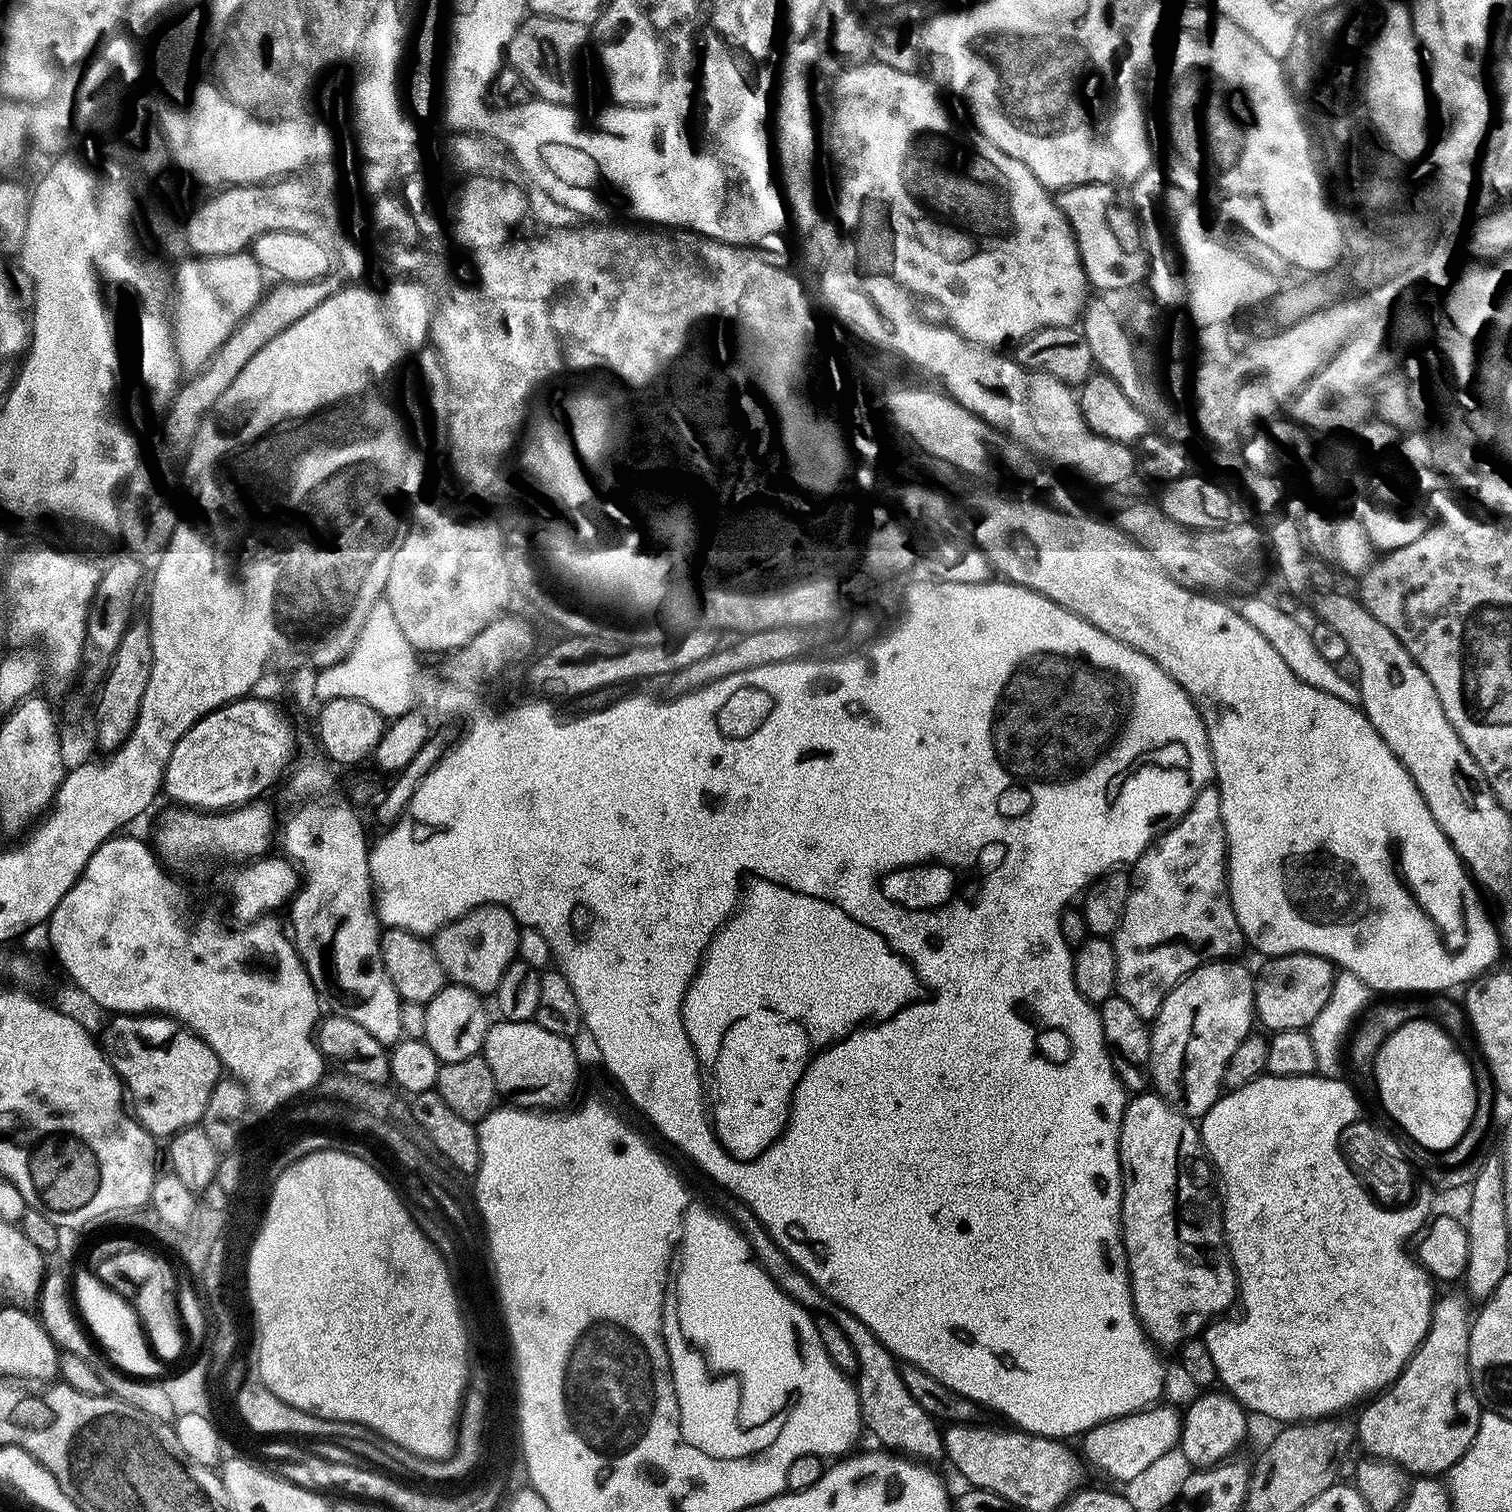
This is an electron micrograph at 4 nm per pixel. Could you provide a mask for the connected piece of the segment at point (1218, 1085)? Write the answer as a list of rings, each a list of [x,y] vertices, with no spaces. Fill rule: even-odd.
[[[1232,958],[1213,960],[1189,972],[1168,991],[1168,997],[1162,1002],[1162,1010],[1158,1010],[1150,1024],[1152,1084],[1166,1103],[1189,1118],[1202,1118],[1216,1105],[1222,1095],[1226,1066],[1254,1028],[1254,976],[1251,971],[1248,973],[1246,965],[1236,962]]]

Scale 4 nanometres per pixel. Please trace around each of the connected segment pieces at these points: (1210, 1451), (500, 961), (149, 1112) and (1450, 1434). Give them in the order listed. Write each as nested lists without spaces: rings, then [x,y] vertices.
[[[1205,1391],[1205,1396],[1200,1396],[1188,1412],[1183,1413],[1180,1425],[1180,1443],[1178,1449],[1188,1460],[1193,1469],[1212,1468],[1215,1464],[1223,1464],[1233,1455],[1232,1452],[1244,1440],[1248,1432],[1248,1420],[1244,1405],[1239,1404],[1227,1391]]]
[[[484,904],[462,918],[450,922],[434,936],[436,957],[445,977],[453,984],[460,984],[471,992],[495,993],[507,968],[517,959],[520,948],[521,925],[517,924],[505,908]]]
[[[116,1014],[107,1021],[102,1032],[102,1044],[108,1059],[112,1061],[112,1069],[120,1075],[131,1107],[132,1104],[136,1107],[135,1119],[153,1137],[171,1138],[196,1126],[192,1124],[199,1125],[203,1121],[212,1092],[222,1079],[222,1065],[214,1050],[210,1050],[210,1046],[206,1046],[206,1042],[202,1042],[202,1038],[198,1038],[189,1028],[159,1014]]]
[[[1444,1296],[1435,1301],[1426,1338],[1408,1359],[1408,1365],[1400,1371],[1400,1377],[1375,1398],[1369,1399],[1359,1409],[1360,1417],[1356,1420],[1356,1436],[1369,1457],[1388,1460],[1416,1478],[1436,1478],[1447,1473],[1462,1458],[1480,1424],[1482,1409],[1472,1393],[1472,1383],[1468,1377],[1470,1312],[1468,1316],[1465,1297],[1460,1296]]]

